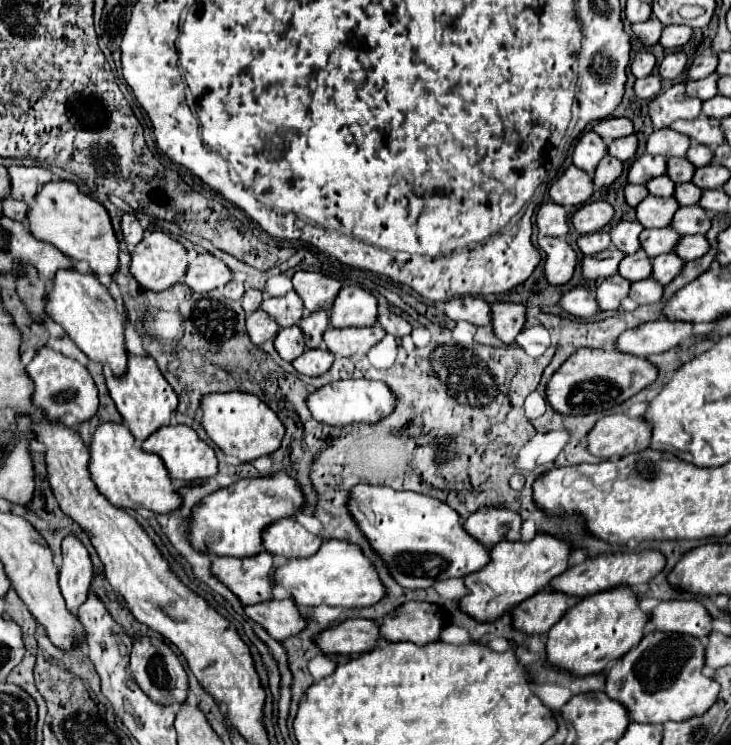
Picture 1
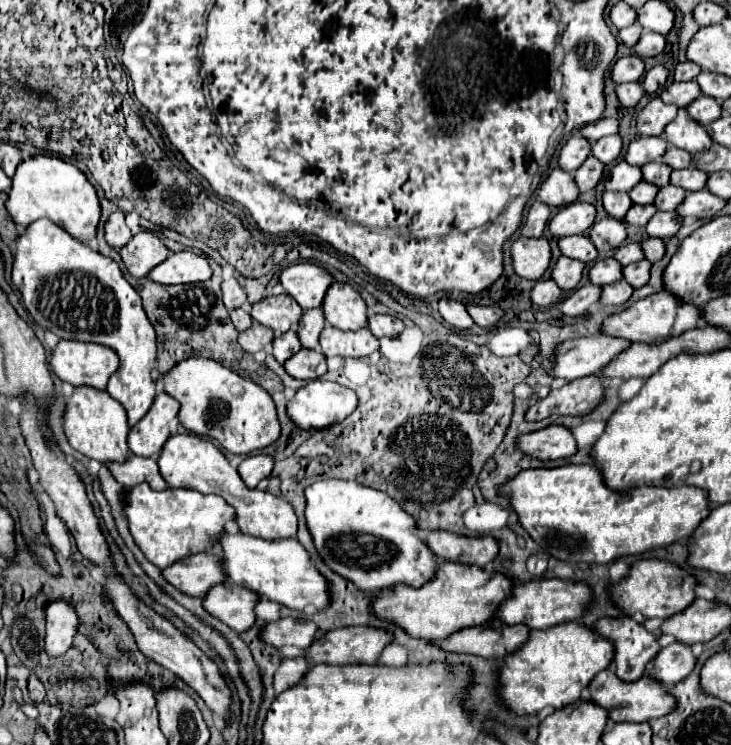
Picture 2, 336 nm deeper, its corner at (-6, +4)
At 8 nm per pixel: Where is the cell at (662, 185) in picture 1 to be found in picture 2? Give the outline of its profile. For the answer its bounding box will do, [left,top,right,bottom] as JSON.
[630,182,658,206]

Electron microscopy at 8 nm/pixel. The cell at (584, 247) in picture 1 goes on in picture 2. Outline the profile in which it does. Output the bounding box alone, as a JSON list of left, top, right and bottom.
[558,236,598,262]

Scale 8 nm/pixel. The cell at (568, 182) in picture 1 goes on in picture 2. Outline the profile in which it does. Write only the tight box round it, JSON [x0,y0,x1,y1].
[538,168,578,208]

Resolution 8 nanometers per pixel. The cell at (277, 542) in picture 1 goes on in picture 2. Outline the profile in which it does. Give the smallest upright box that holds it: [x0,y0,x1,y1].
[158,434,296,540]

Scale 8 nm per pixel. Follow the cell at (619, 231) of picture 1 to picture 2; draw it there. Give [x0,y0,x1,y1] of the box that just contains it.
[592,218,626,252]

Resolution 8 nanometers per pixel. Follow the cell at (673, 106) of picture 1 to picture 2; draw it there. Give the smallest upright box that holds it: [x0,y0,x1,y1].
[636,96,678,136]

